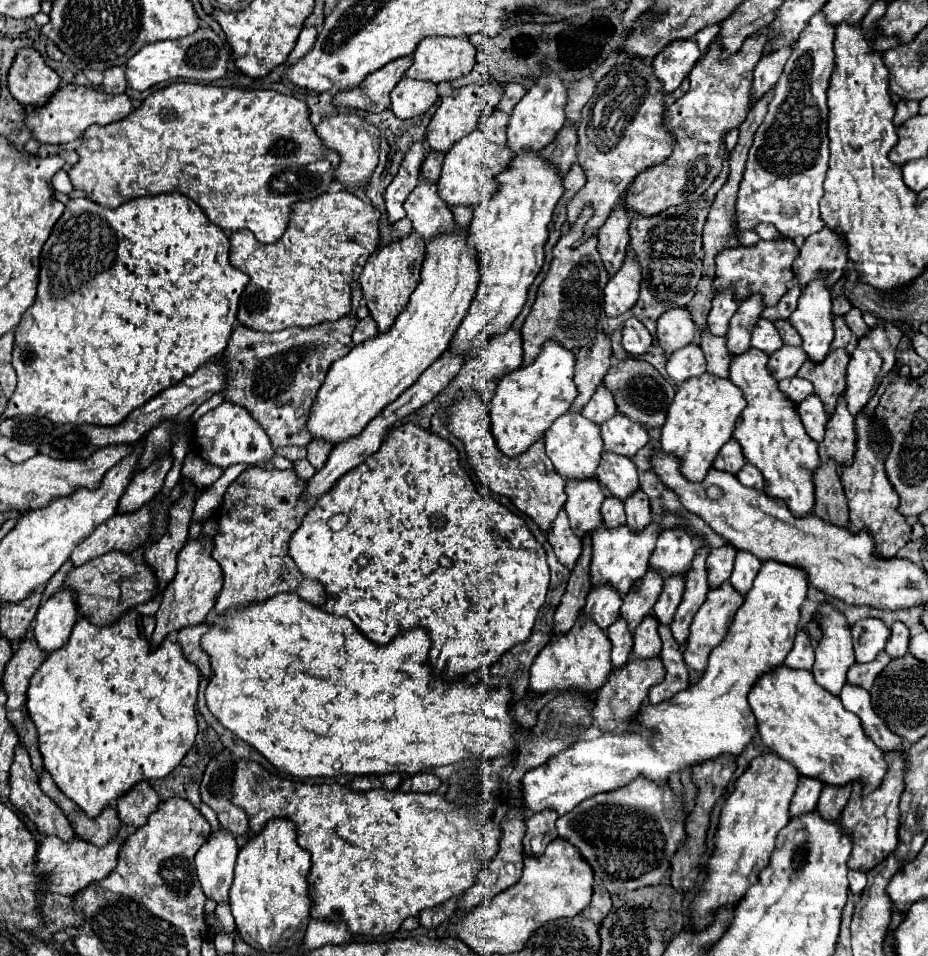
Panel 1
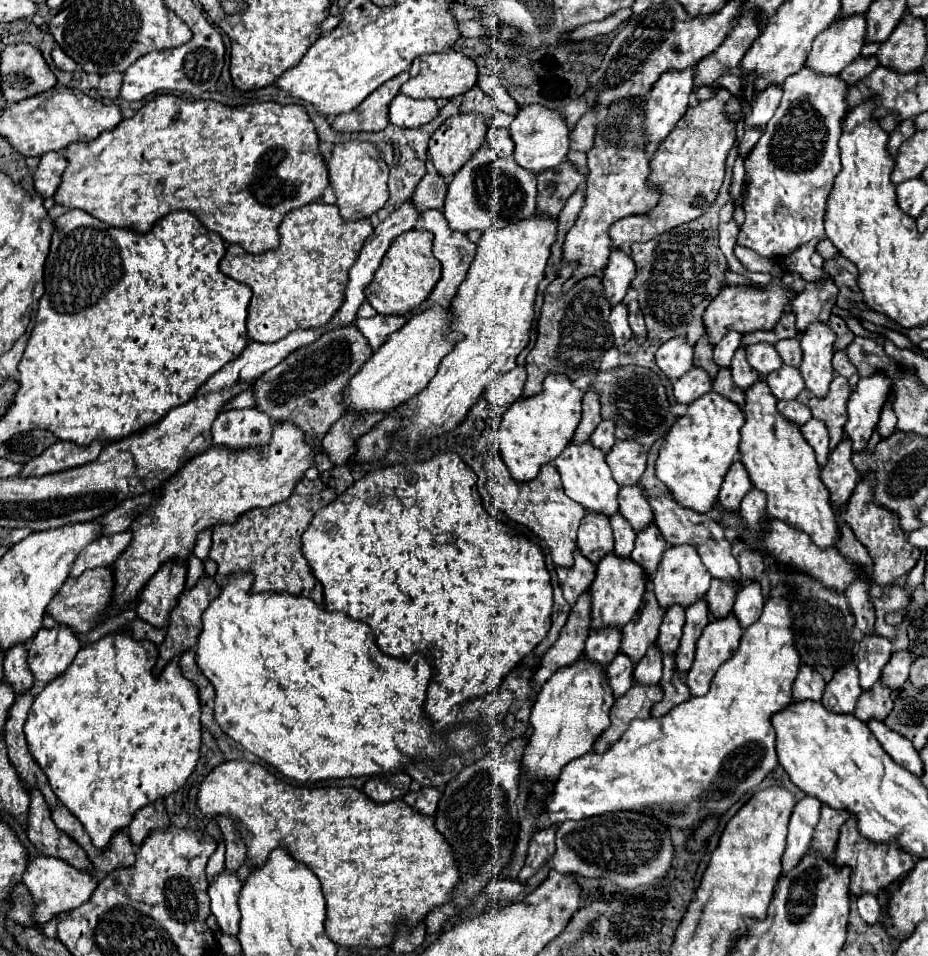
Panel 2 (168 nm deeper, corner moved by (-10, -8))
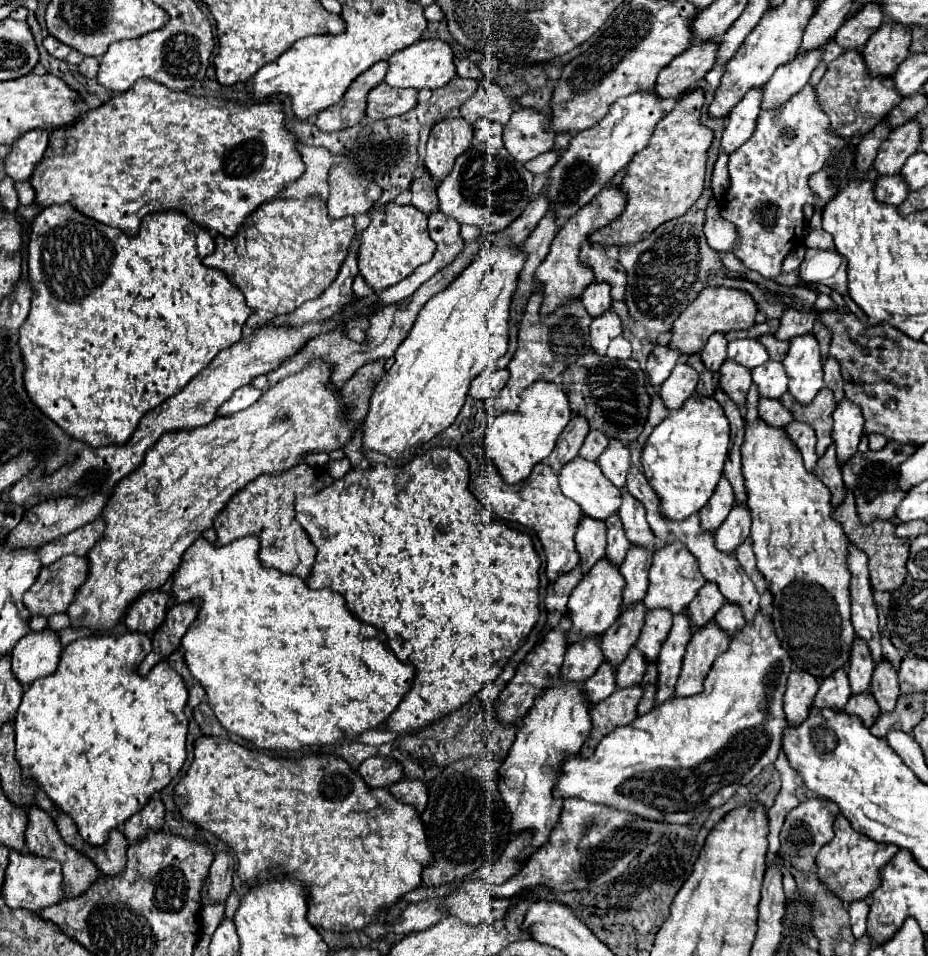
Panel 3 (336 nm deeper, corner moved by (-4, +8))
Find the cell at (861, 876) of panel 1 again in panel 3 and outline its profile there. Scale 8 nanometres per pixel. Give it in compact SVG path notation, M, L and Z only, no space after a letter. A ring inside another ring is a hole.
M855 900L849 904L849 916L851 916L851 926L853 926L853 936L861 938L867 930L867 914L869 914L869 904L867 900Z

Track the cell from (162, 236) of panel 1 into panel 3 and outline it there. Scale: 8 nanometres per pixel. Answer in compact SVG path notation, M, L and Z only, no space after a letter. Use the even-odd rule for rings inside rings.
M53 204L49 208L43 208L31 222L27 266L29 266L29 284L33 288L33 300L31 300L31 312L19 330L19 348L25 364L23 384L31 402L45 416L49 416L59 428L63 428L71 438L77 438L89 446L125 444L129 436L135 432L139 420L149 410L157 408L169 396L179 394L203 368L209 366L209 362L221 350L229 348L233 342L239 342L243 338L243 326L249 316L249 308L245 306L241 290L233 288L225 272L203 264L203 258L209 256L213 250L215 250L215 240L211 232L207 228L201 228L199 224L193 224L193 220L187 220L187 216L177 210L149 214L141 222L137 236L125 236L125 232L121 232L119 228L101 224L77 212L73 204L61 204L61 206Z

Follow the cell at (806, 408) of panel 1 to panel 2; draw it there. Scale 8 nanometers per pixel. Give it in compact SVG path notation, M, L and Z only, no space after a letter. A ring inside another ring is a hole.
M811 418L805 426L801 426L801 434L811 444L811 448L815 450L817 464L819 466L825 466L827 456L829 456L829 436L827 436L827 428L823 428L823 424L819 424L819 420Z

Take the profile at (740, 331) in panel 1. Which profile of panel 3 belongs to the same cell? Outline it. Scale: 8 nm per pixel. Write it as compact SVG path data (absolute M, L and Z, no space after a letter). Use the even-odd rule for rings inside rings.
M725 360L719 370L719 386L733 398L733 402L745 406L747 390L751 384L753 382L749 368L741 368L741 364L733 364L733 360Z

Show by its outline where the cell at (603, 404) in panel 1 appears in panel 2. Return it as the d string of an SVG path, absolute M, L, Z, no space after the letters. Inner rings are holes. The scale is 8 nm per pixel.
M603 420L603 422L595 428L595 432L593 432L593 436L591 436L591 444L593 444L595 448L599 448L603 454L607 454L607 452L611 450L611 446L615 444L613 432L615 432L613 422Z

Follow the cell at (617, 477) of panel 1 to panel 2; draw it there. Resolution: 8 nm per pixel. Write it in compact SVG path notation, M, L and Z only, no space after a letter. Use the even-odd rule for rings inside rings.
M627 486L619 490L619 514L623 514L635 532L641 532L653 522L651 506L647 504L647 498L639 486Z

